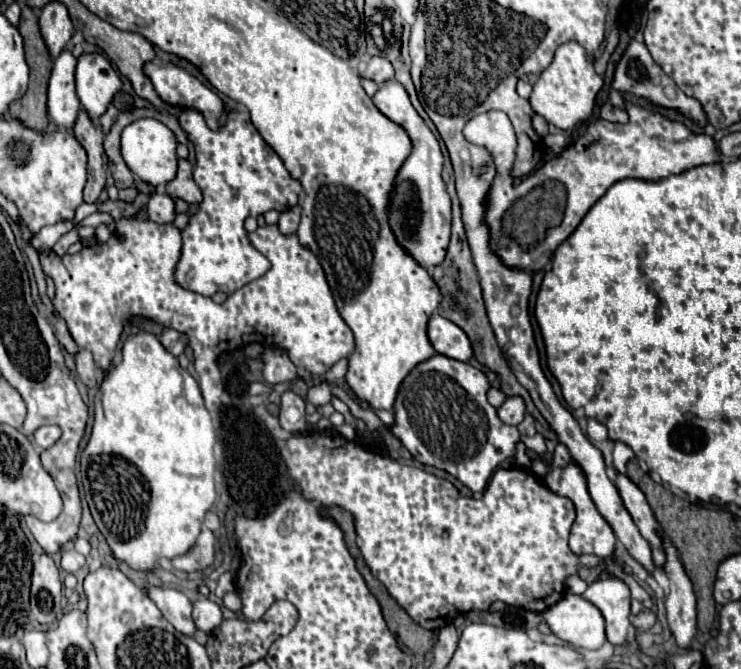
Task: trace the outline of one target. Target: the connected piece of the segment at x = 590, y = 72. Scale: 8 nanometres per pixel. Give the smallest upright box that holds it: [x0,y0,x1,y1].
[530,42,602,130]

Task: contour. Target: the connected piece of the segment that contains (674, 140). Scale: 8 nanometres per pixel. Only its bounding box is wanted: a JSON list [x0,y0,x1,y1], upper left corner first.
[464,104,718,272]

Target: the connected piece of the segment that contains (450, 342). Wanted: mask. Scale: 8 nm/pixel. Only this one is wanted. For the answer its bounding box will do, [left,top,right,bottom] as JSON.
[428,314,474,362]

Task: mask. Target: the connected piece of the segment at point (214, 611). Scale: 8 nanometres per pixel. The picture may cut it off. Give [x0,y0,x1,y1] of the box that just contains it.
[192,598,222,632]

